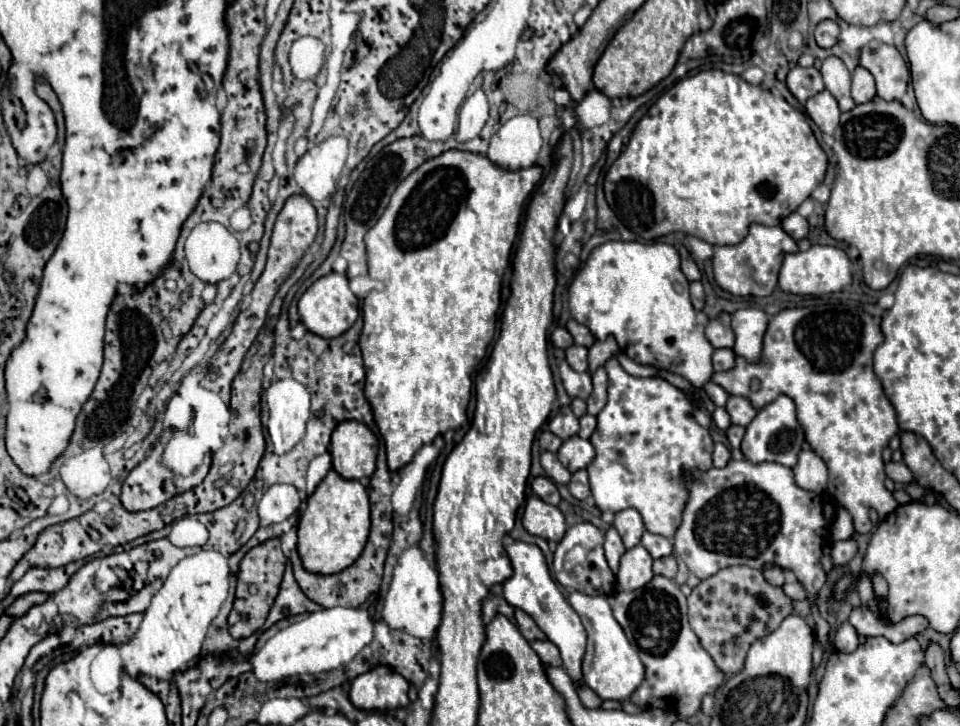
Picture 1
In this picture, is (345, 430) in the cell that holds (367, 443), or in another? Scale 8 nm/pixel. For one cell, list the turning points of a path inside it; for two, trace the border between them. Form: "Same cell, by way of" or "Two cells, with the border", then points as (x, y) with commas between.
Same cell, by way of (357, 439)

